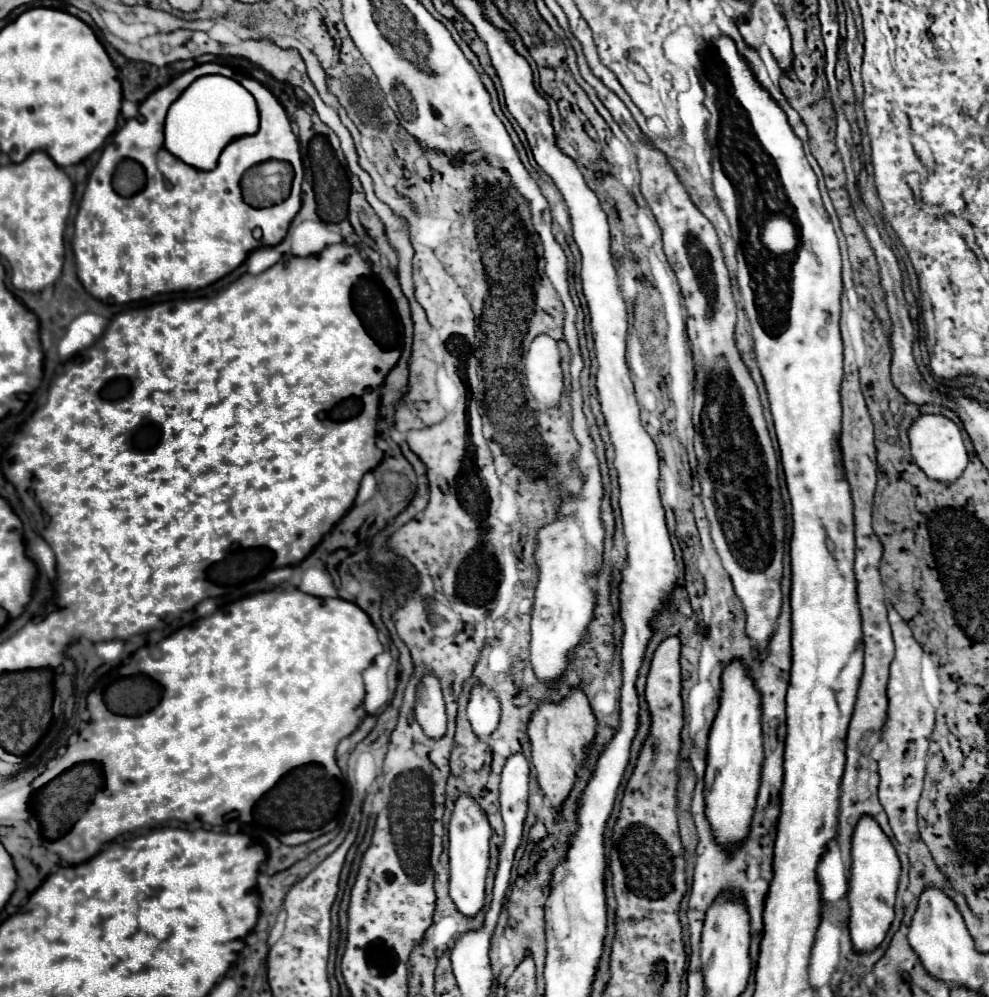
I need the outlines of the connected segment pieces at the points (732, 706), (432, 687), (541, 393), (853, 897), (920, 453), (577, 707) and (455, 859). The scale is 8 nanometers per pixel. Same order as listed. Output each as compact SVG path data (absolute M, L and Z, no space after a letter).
M734 658L722 672L720 706L710 728L706 758L706 816L720 844L738 844L748 834L748 826L752 822L756 790L760 786L760 768L764 760L760 718L760 692L754 686L754 680L748 676L744 662Z
M426 672L416 690L416 718L430 738L440 738L446 732L446 710L440 690L440 680L434 672Z
M540 334L526 356L526 378L530 392L544 402L544 406L556 406L562 392L560 352L556 342L546 334Z
M870 816L860 818L852 836L852 868L848 890L850 936L858 952L870 952L886 938L886 932L894 920L898 878L900 878L900 860L894 846L890 844L890 840L880 830L874 818Z
M922 414L910 424L908 438L910 438L910 450L912 450L914 462L930 480L954 482L966 470L968 452L962 442L962 432L958 430L958 426L952 420L948 420L940 414Z
M572 688L562 700L540 700L528 720L528 738L532 746L532 764L538 774L538 784L546 794L548 804L560 806L568 796L574 780L576 766L584 760L584 746L592 742L596 732L596 718L582 688Z
M468 794L456 796L448 832L450 832L448 856L450 856L450 876L452 876L450 898L464 916L474 916L484 904L484 882L488 872L488 850L490 850L488 844L492 830L488 816L472 796Z

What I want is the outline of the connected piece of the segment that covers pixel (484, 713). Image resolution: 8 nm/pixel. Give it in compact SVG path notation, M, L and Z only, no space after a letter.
M472 686L468 702L468 720L472 724L472 730L480 738L486 738L488 734L492 734L492 730L496 730L500 720L500 702L490 686Z

